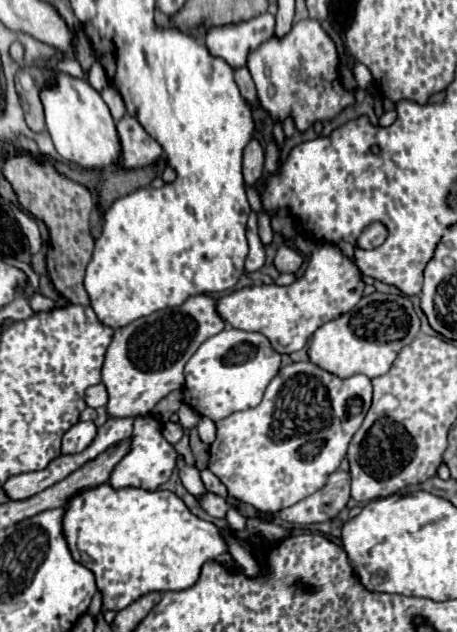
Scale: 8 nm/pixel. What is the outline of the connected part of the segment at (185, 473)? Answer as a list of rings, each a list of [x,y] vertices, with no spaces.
[[[178,457],[178,471],[180,471],[180,479],[182,479],[186,491],[192,493],[196,499],[200,499],[204,493],[208,493],[200,479],[200,471],[196,469],[196,465],[186,465],[182,461],[182,457]]]

